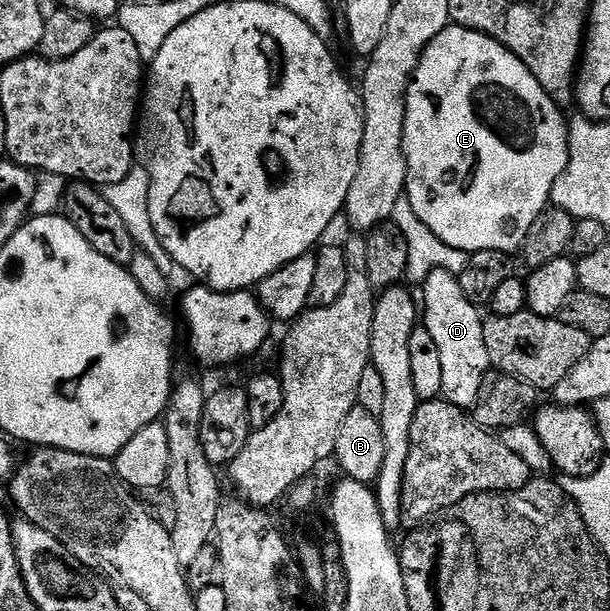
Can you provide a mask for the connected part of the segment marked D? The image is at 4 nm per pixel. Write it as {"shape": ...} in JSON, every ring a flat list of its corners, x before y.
{"shape":[[437,270,421,283,420,310,424,315,424,325,432,332,440,351,440,361,444,367,444,388,442,398,454,406,473,408,480,396,482,382,491,373,492,367,488,356,488,344,484,344,484,318,479,307,464,296,460,288,458,275,447,270]]}

